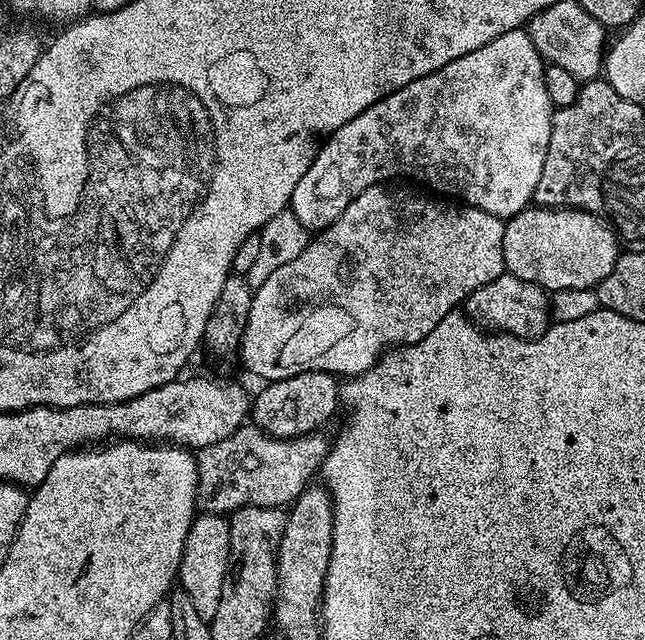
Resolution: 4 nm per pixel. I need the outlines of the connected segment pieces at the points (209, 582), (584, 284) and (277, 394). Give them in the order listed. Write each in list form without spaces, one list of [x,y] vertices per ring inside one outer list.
[[[200,512],[195,517],[186,534],[186,546],[180,559],[178,573],[179,587],[187,593],[198,618],[212,621],[218,611],[218,602],[222,602],[224,580],[228,576],[230,561],[230,526],[229,517],[219,512]]]
[[[523,208],[518,215],[507,217],[502,238],[502,254],[507,272],[526,282],[534,282],[549,293],[579,288],[595,289],[602,278],[614,270],[621,251],[617,229],[603,215],[585,212],[583,208]]]
[[[316,371],[299,372],[290,378],[265,383],[264,389],[255,393],[251,423],[261,428],[267,436],[277,436],[283,440],[321,431],[325,427],[323,424],[335,414],[336,408],[338,412],[341,403],[340,384],[330,373]]]

